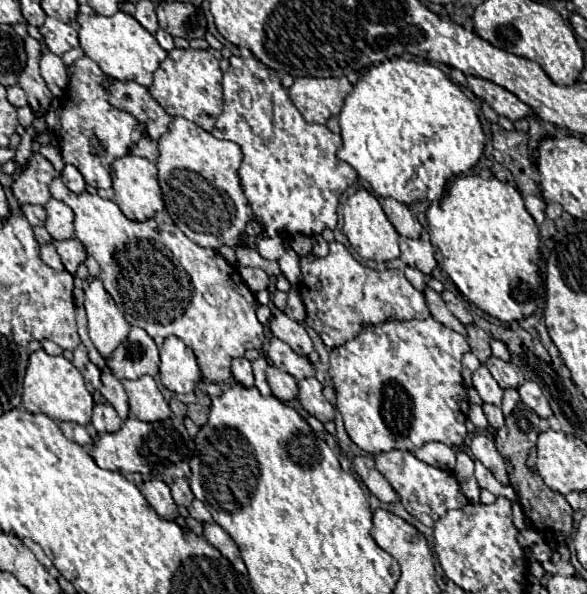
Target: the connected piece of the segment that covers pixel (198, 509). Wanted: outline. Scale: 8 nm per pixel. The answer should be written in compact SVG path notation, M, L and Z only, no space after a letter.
M198 499L192 501L192 505L188 507L188 513L190 513L196 521L200 521L200 523L210 523L210 521L212 521L210 511L208 511L208 509L198 501Z

